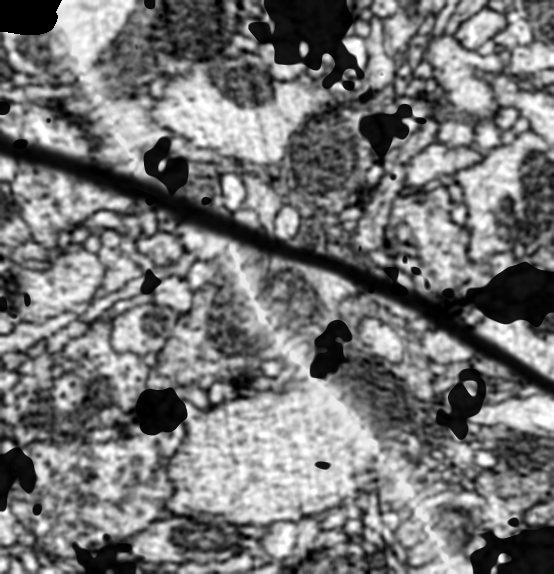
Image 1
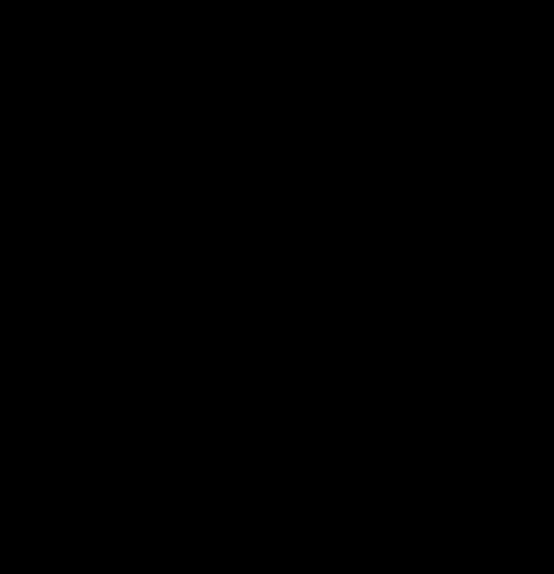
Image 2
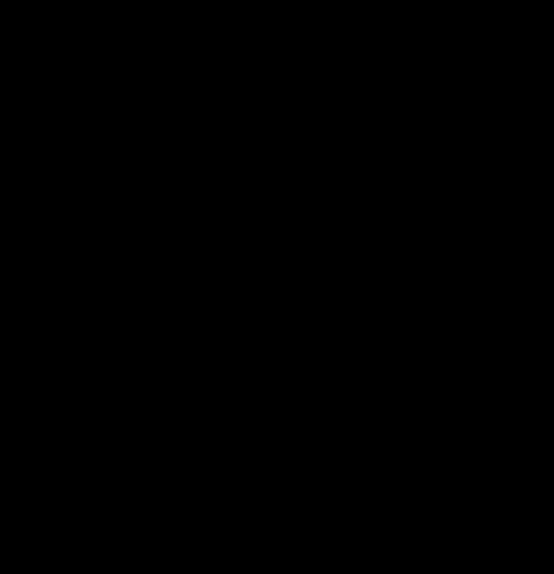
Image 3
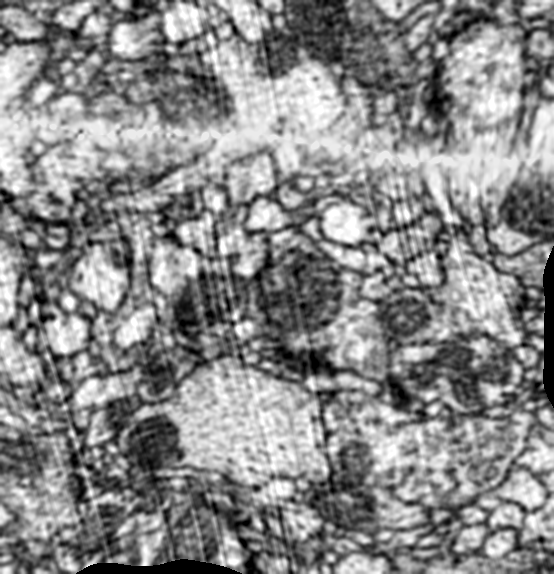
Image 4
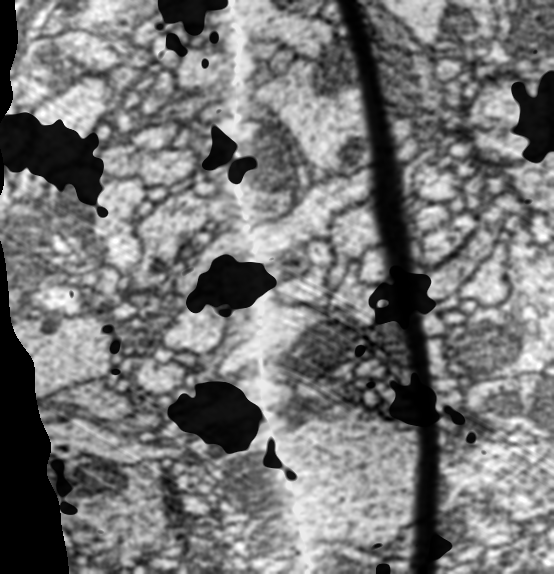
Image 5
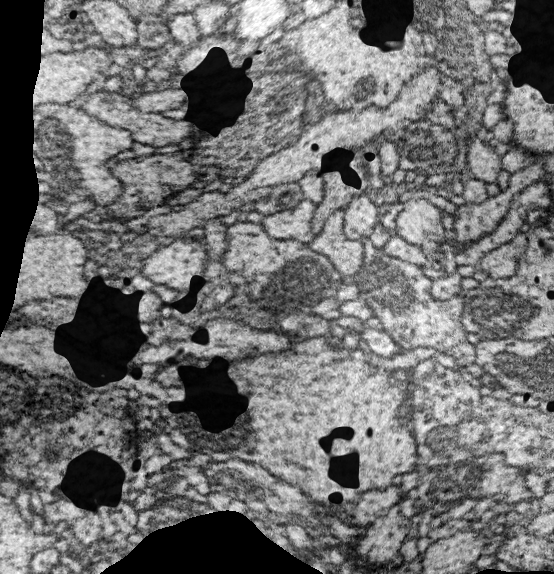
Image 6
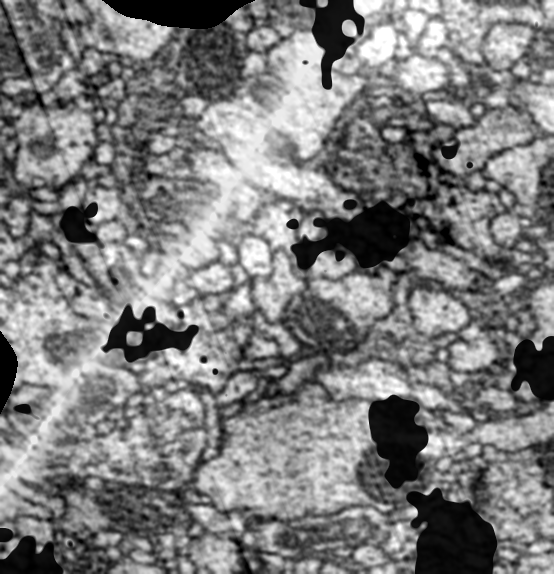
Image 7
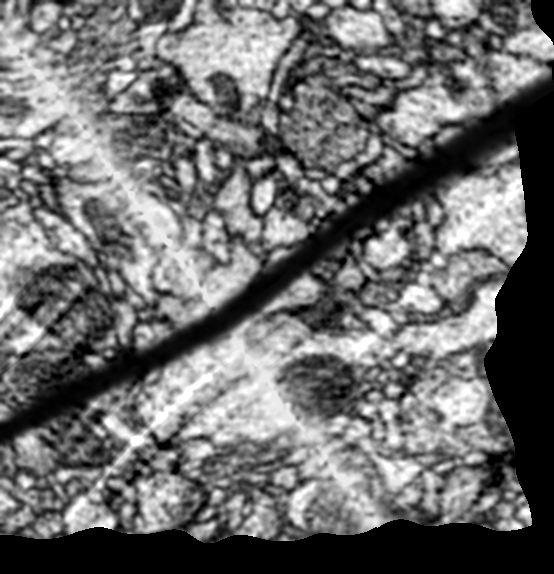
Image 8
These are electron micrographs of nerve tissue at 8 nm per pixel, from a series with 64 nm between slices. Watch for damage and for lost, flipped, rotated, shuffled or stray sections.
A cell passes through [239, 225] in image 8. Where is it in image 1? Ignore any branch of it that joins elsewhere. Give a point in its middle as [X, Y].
[267, 203]

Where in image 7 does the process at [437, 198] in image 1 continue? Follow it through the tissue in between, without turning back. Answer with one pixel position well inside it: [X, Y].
[464, 217]

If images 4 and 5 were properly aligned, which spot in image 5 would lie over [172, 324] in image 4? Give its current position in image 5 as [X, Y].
[284, 374]

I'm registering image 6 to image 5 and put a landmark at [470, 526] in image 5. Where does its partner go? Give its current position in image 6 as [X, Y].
[473, 484]

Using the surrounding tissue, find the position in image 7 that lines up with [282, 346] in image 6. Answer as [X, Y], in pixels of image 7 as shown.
[333, 389]

